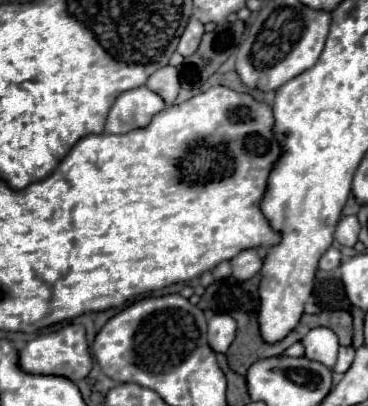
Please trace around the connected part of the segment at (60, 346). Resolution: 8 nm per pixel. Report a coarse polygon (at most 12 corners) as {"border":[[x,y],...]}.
{"border":[[63,325],[19,351],[27,373],[87,377],[85,327]]}

